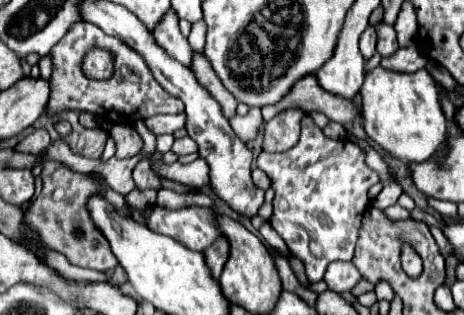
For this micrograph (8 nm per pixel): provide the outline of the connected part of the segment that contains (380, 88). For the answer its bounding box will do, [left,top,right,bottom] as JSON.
[360,66,446,162]

